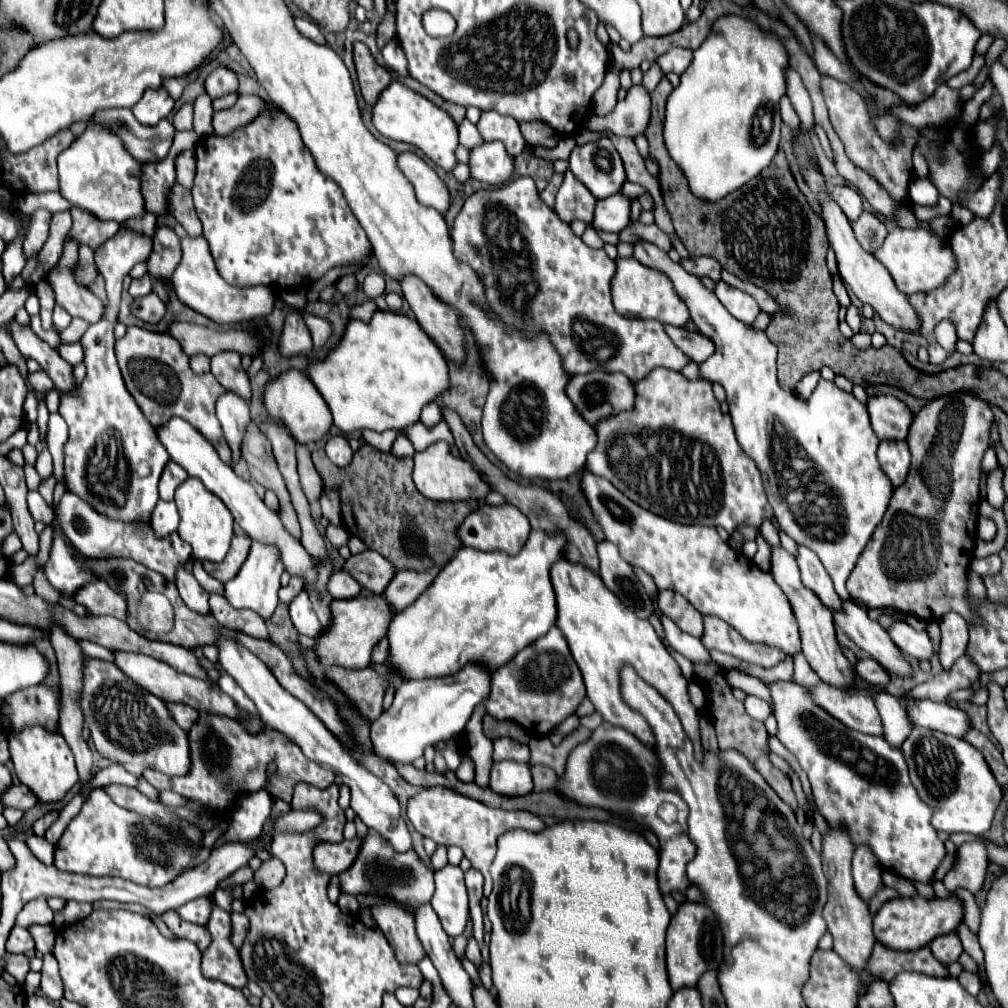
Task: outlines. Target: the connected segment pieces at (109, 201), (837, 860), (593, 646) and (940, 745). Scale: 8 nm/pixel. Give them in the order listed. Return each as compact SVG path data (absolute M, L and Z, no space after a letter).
M88 124L84 134L58 156L58 182L60 194L72 206L92 212L98 220L122 224L146 212L140 192L140 162L122 148L122 140L116 134L100 126Z
M830 828L822 836L822 870L826 872L828 888L828 902L824 906L824 920L828 922L828 932L834 938L834 952L846 960L852 968L862 970L868 962L868 956L874 946L872 934L872 916L868 904L858 896L850 872L850 862L854 854L854 844L850 844L850 836L846 836L846 828Z
M560 560L552 566L552 586L556 592L558 602L558 620L556 626L562 630L562 634L568 640L570 652L584 676L586 692L590 702L594 704L596 712L602 714L602 718L614 726L620 726L628 732L632 732L642 744L648 748L654 748L654 734L648 726L648 722L634 712L628 704L624 704L620 694L620 670L630 664L636 674L646 680L652 688L656 688L680 714L684 732L694 744L694 754L698 762L704 760L704 748L700 742L700 714L690 702L688 696L688 680L682 676L678 664L668 654L660 638L656 636L652 624L648 620L640 620L634 612L622 606L622 602L604 586L602 578L594 572L588 572L580 564L572 564L570 560Z
M914 728L912 734L906 738L902 744L902 754L908 764L910 780L918 788L918 796L922 796L922 802L926 802L932 808L932 826L938 832L946 834L972 834L972 836L982 836L990 830L994 812L1002 800L1002 788L990 774L990 768L986 766L986 760L982 754L972 748L966 740L946 736L942 732L930 732L926 728Z

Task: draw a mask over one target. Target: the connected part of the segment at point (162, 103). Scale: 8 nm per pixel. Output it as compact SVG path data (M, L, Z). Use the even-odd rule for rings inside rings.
M148 88L142 94L142 100L134 104L132 112L142 124L158 124L162 118L168 118L172 108L174 108L174 100L166 88L158 88L158 90Z

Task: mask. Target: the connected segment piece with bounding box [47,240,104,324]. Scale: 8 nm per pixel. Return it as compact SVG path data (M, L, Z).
M66 242L64 252L68 252L68 260L58 260L58 264L47 273L49 281L55 293L56 302L62 306L72 316L84 318L88 324L94 324L96 320L102 320L104 314L104 304L100 298L96 298L90 289L78 286L74 280L72 268L78 260L78 244L76 242Z

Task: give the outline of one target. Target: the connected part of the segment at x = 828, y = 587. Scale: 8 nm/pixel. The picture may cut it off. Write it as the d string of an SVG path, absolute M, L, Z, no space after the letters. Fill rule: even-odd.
M798 546L798 566L800 566L800 574L802 574L802 582L822 600L822 604L830 610L842 610L842 600L838 598L834 584L828 576L828 572L824 570L822 562L818 560L818 556L814 556L814 552L810 552L806 546Z

